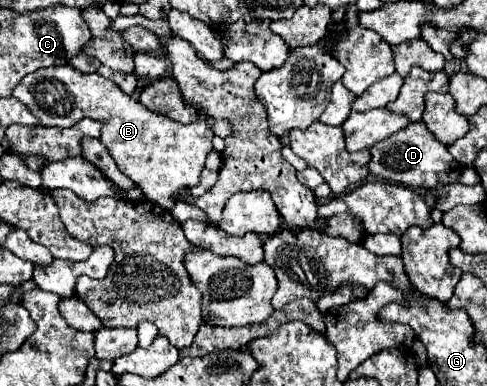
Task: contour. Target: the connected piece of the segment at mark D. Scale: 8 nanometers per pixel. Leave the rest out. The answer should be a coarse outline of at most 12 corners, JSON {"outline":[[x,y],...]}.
{"outline":[[423,121],[371,149],[369,171],[429,189],[463,167]]}

